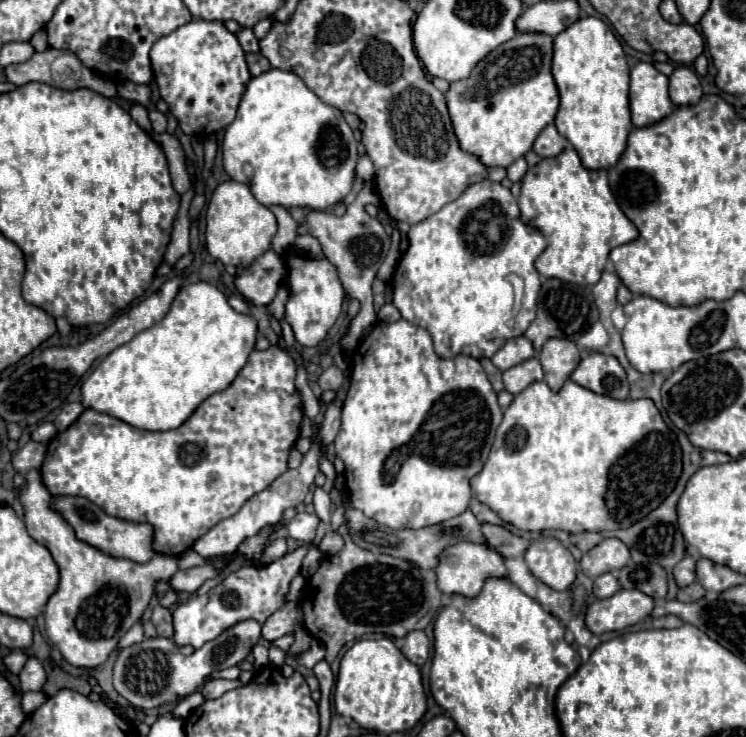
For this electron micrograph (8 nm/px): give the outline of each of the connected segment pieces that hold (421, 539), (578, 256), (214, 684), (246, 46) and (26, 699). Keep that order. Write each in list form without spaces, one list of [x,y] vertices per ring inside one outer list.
[[[346,503],[348,511],[346,511],[346,523],[350,529],[350,537],[354,539],[356,545],[370,549],[374,553],[386,553],[392,557],[400,557],[400,559],[408,559],[414,565],[418,565],[420,569],[436,569],[436,563],[440,563],[440,555],[444,551],[444,547],[450,547],[452,543],[458,541],[470,541],[470,543],[484,543],[488,545],[488,541],[484,539],[484,533],[480,531],[480,523],[478,519],[472,515],[472,511],[464,511],[462,515],[448,519],[440,525],[432,525],[432,527],[424,527],[424,529],[390,529],[386,525],[376,523],[374,519],[368,519],[362,511],[350,507]]]
[[[574,149],[542,159],[538,165],[528,169],[522,179],[518,207],[522,221],[542,231],[548,241],[548,247],[536,259],[536,269],[544,277],[556,277],[578,285],[594,285],[604,271],[610,249],[638,237],[638,229],[620,211],[614,195],[610,193],[606,169],[586,169]]]
[[[212,679],[212,681],[206,681],[202,685],[202,695],[204,699],[218,699],[222,697],[226,691],[230,689],[236,689],[236,687],[244,687],[242,681],[226,681],[226,679]]]
[[[250,29],[238,31],[236,33],[236,39],[238,39],[238,43],[242,45],[244,51],[248,51],[248,53],[256,53],[258,51],[258,39],[254,37],[254,33]]]
[[[24,693],[20,705],[22,705],[22,711],[24,711],[26,715],[30,715],[30,713],[36,711],[36,707],[40,707],[44,701],[46,701],[46,695],[44,695],[44,693]]]

